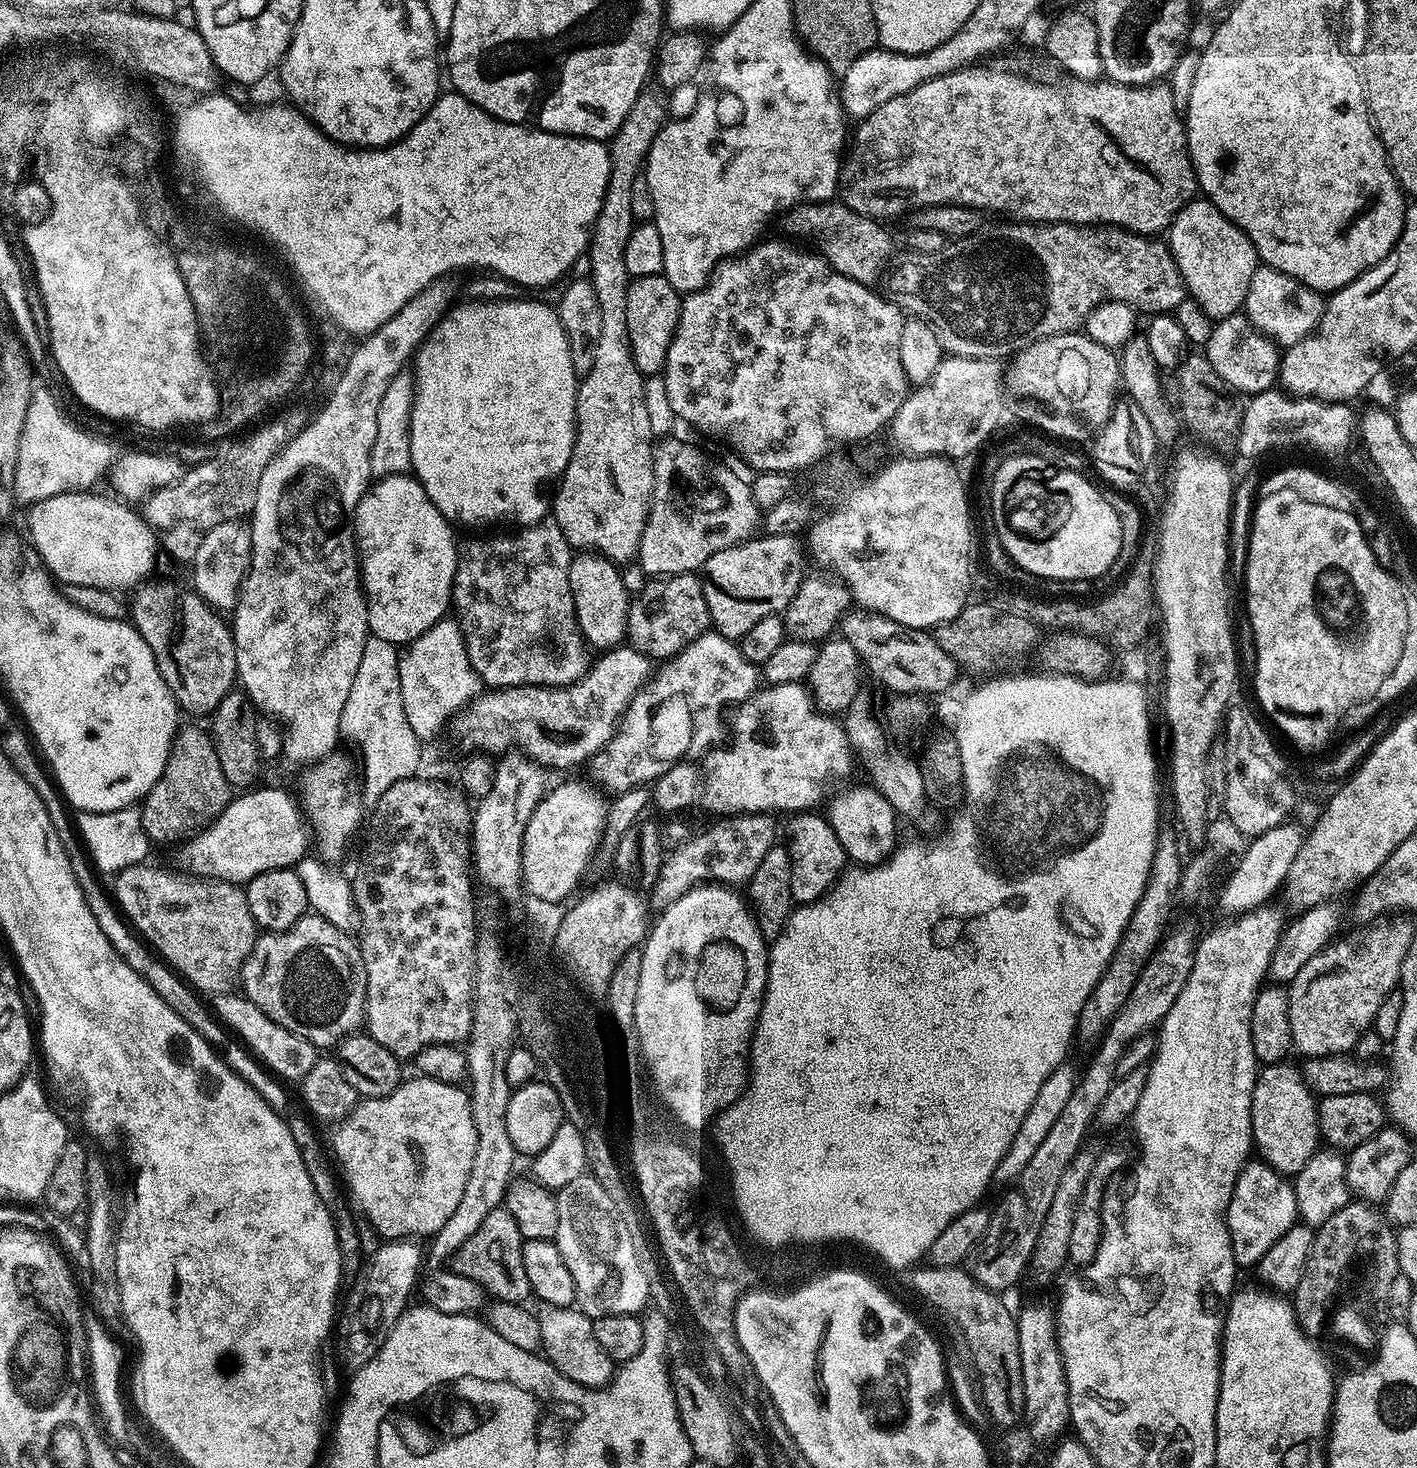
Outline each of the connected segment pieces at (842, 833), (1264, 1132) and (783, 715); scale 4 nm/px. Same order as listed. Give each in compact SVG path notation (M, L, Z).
M852 788L842 796L836 797L832 805L827 805L826 819L838 834L838 842L842 842L842 850L849 861L856 866L877 866L883 864L898 847L896 840L896 812L886 802L886 798L876 788Z
M1292 1062L1266 1064L1259 1069L1252 1095L1252 1138L1259 1159L1289 1178L1310 1162L1321 1143L1317 1097L1308 1088L1303 1071Z
M803 683L761 687L735 712L736 722L730 730L730 742L705 752L702 757L702 805L708 812L717 812L717 817L750 812L807 812L815 809L815 804L825 803L828 779L840 780L851 774L854 753L843 723L835 715L817 707Z

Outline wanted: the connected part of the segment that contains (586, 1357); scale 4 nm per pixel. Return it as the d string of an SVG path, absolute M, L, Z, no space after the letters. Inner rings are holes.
M549 1304L539 1309L538 1315L542 1326L543 1355L563 1376L584 1388L602 1388L612 1383L614 1362L610 1354L602 1350L602 1346L598 1344L598 1338L594 1338L592 1317L575 1306L563 1308Z

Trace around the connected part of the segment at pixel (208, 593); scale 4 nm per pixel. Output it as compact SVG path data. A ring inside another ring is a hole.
M243 521L219 523L202 535L195 558L190 563L193 591L212 608L220 612L233 611L238 601L242 582L248 572L251 558L251 534Z

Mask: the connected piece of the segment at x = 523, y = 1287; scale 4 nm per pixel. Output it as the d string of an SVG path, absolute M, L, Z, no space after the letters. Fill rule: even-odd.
M501 1206L490 1211L478 1230L462 1244L451 1261L451 1271L462 1274L462 1278L470 1278L470 1282L478 1282L478 1286L482 1286L493 1301L524 1304L532 1291L522 1266L524 1242L518 1230L518 1222L514 1222L508 1209Z

